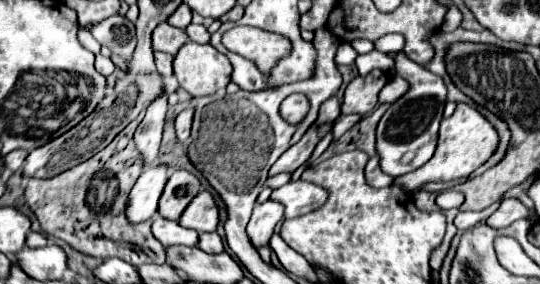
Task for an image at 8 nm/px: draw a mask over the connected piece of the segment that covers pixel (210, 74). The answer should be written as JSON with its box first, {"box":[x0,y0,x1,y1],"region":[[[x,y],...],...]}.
{"box":[174,42,230,96],"region":[[[186,42],[174,56],[174,76],[190,96],[208,96],[230,82],[230,62],[210,44]]]}

